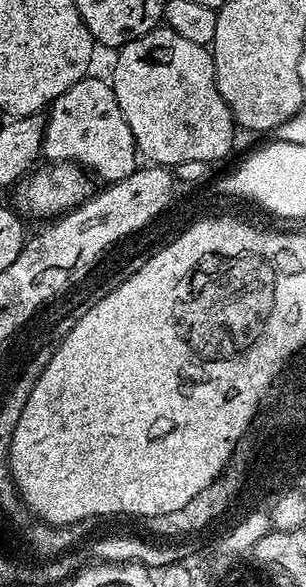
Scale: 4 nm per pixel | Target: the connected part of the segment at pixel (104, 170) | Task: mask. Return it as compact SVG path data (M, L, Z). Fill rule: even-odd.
M85 75L79 82L75 82L75 86L71 86L71 90L67 90L53 101L45 121L45 138L41 147L41 156L55 164L78 165L92 173L98 181L105 180L101 182L125 180L131 174L135 174L139 167L135 134L131 134L131 126L127 126L127 118L123 118L123 110L119 110L119 98L115 98L112 83L108 79L100 80L93 75Z

